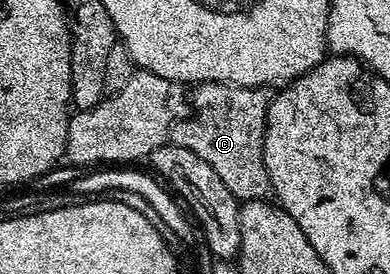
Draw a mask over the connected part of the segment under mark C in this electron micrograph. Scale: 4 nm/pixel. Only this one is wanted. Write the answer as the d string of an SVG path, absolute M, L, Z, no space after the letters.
M229 82L197 85L192 92L192 114L170 129L170 140L200 154L239 202L266 200L272 192L264 166L264 130L270 105L270 96L264 93L262 88L240 88Z

